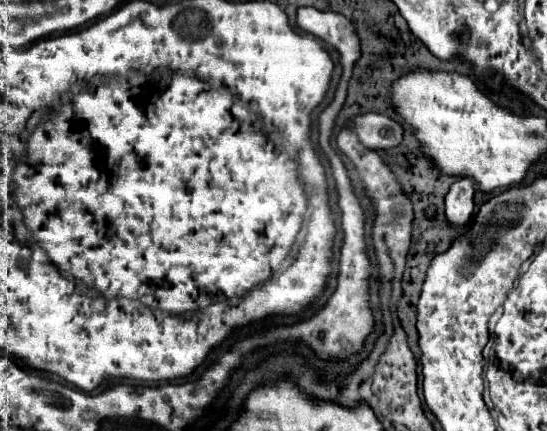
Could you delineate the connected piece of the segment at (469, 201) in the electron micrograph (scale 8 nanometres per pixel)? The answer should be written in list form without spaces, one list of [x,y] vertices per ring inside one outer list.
[[[459,178],[453,182],[449,194],[445,196],[445,216],[453,228],[465,228],[473,214],[473,182]]]

